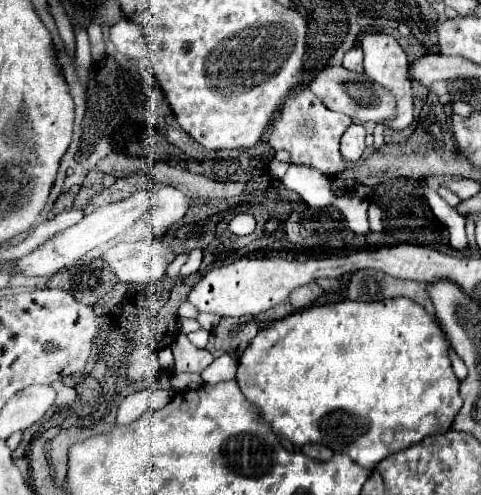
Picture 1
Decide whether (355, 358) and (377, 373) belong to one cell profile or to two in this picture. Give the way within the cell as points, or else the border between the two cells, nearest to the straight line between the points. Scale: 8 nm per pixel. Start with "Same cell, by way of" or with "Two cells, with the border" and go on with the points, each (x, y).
Same cell, by way of (369, 364)

